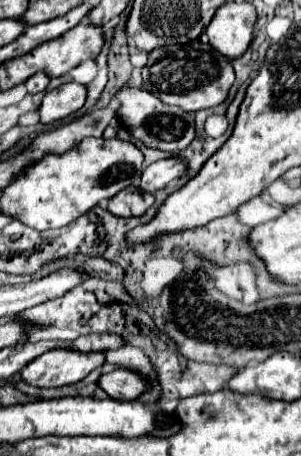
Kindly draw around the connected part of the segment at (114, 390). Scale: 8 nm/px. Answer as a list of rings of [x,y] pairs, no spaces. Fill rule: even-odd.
[[[123,367],[115,369],[113,373],[101,375],[99,387],[111,399],[119,399],[119,401],[133,401],[133,399],[137,399],[139,395],[143,395],[145,391],[151,389],[145,375],[131,371],[131,369],[123,369]]]

